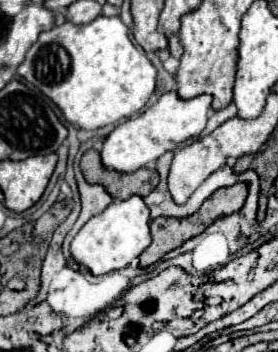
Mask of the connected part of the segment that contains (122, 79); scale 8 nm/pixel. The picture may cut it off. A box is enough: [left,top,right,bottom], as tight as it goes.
[18,16,156,130]

